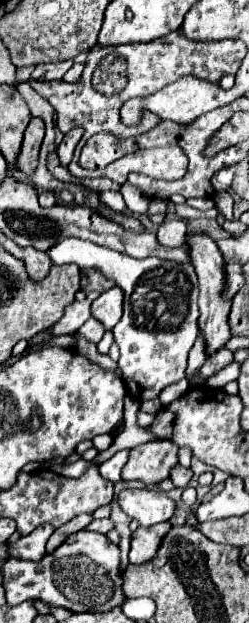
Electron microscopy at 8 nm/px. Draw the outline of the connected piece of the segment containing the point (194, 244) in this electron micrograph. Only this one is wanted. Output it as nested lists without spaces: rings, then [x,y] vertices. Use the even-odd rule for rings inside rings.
[[[187,234],[185,238],[187,250],[189,250],[189,262],[195,268],[195,274],[199,278],[199,332],[205,338],[205,354],[213,354],[217,350],[221,350],[227,340],[231,338],[229,332],[229,324],[227,324],[227,316],[229,316],[229,304],[221,300],[221,286],[225,286],[223,278],[225,272],[221,270],[223,266],[223,254],[217,248],[217,244],[213,242],[211,236],[207,234]]]

